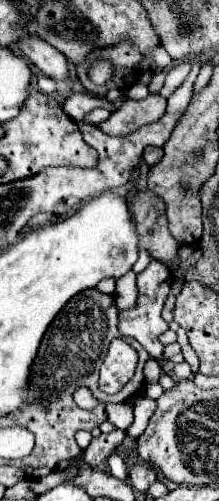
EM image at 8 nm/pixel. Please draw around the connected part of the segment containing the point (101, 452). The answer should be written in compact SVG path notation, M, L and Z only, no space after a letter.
M116 429L116 431L112 431L112 433L108 433L108 435L100 435L100 437L92 439L90 447L86 449L86 457L84 457L86 465L88 465L88 467L98 467L98 465L102 465L102 463L116 451L116 447L122 443L124 435L126 435L126 433L122 433L120 429Z

